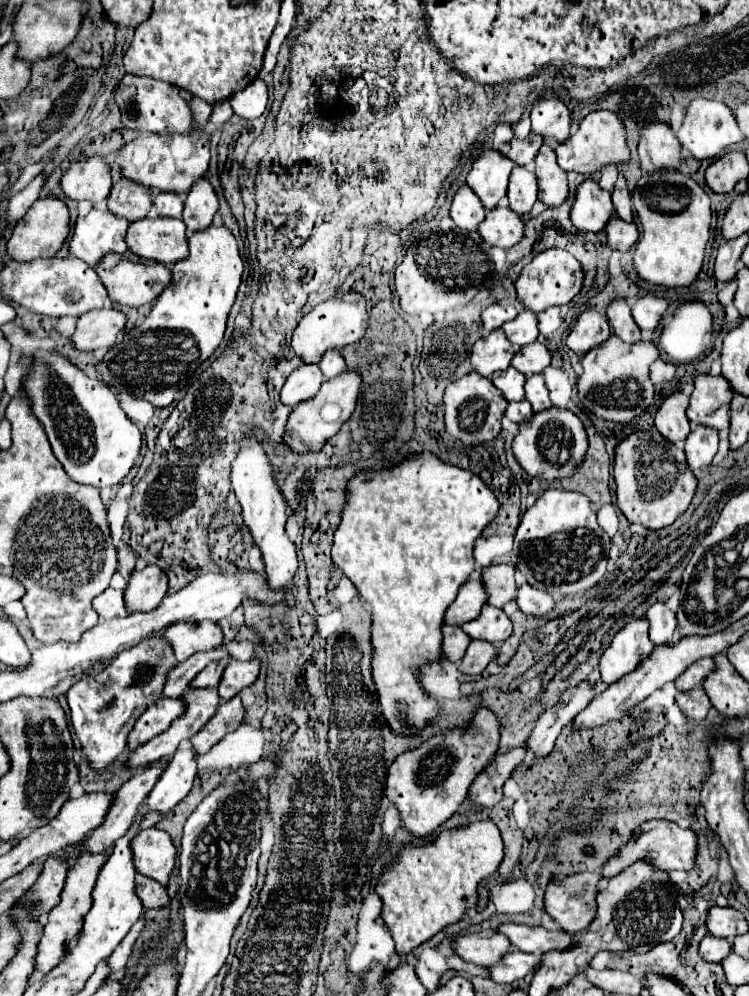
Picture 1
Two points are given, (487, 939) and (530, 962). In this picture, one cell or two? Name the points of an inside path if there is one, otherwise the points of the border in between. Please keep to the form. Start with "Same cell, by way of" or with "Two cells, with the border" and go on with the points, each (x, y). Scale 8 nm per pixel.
Two cells, with the border (489, 970), (492, 966), (498, 964), (498, 962), (501, 962), (502, 958), (506, 956), (506, 954), (509, 954), (511, 952), (511, 949), (513, 949)

